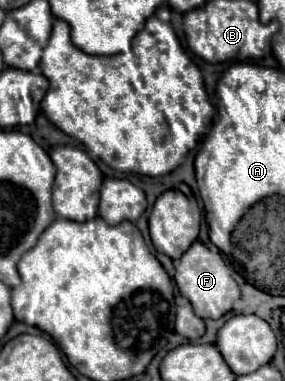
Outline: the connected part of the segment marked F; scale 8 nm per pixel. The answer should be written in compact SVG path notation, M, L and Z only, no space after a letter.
M196 240L182 254L182 258L176 266L174 280L176 280L180 294L192 302L194 312L204 320L224 316L226 312L232 310L232 304L240 298L240 288L238 288L236 280L230 276L230 268L224 264L222 256L218 252L208 250L208 246L204 246L200 240Z

